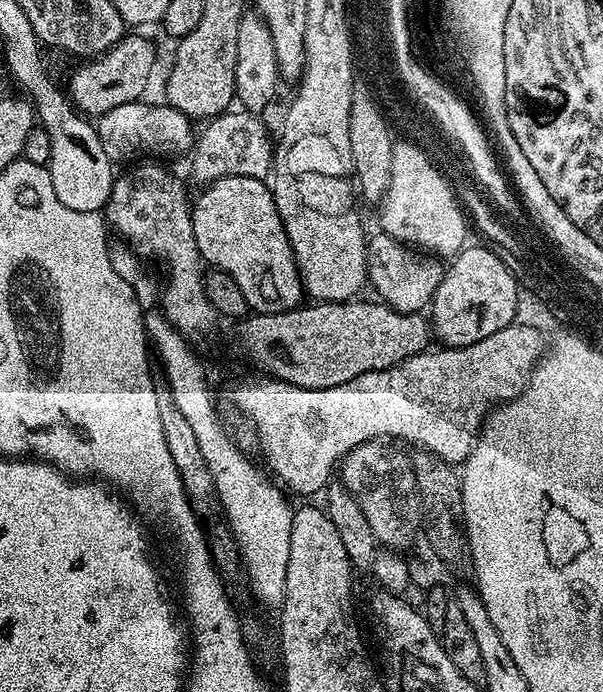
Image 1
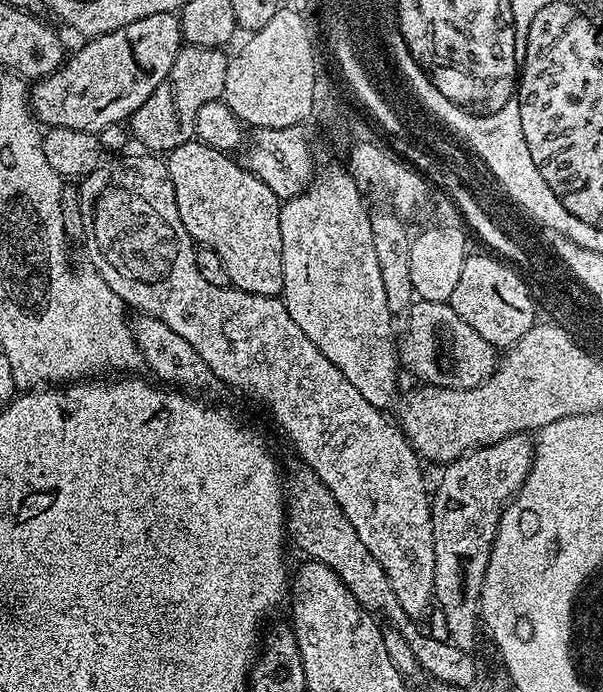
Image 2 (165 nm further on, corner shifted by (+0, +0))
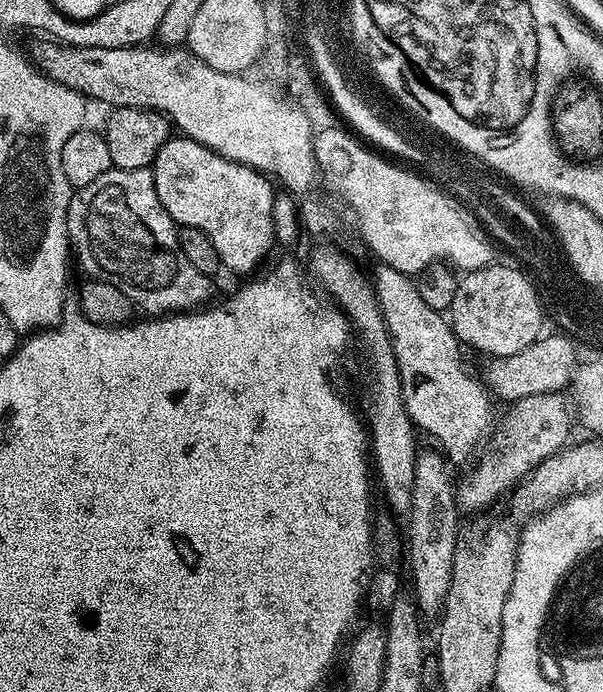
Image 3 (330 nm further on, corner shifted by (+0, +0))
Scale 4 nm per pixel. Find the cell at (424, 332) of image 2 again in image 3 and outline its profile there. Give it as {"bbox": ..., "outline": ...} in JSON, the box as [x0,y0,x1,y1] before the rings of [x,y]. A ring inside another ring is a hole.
{"bbox":[482,335,578,402],"outline":[[[541,335],[539,340],[526,346],[526,350],[518,350],[518,354],[489,359],[488,369],[482,372],[485,385],[493,393],[498,392],[502,399],[508,400],[507,402],[530,398],[534,394],[563,393],[571,385],[572,375],[578,367],[577,345],[567,335],[557,335]]]}

